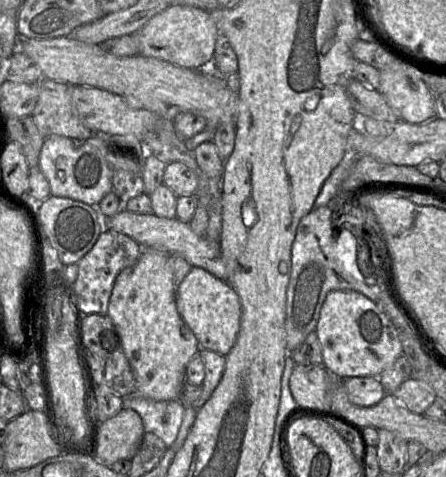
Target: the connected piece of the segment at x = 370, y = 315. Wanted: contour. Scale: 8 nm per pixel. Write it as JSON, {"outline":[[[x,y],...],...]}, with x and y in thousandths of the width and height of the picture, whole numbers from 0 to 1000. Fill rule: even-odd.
{"outline":[[[740,610],[720,644],[706,696],[722,732],[724,765],[751,792],[848,790],[904,742],[890,690],[870,660],[803,610]]]}

